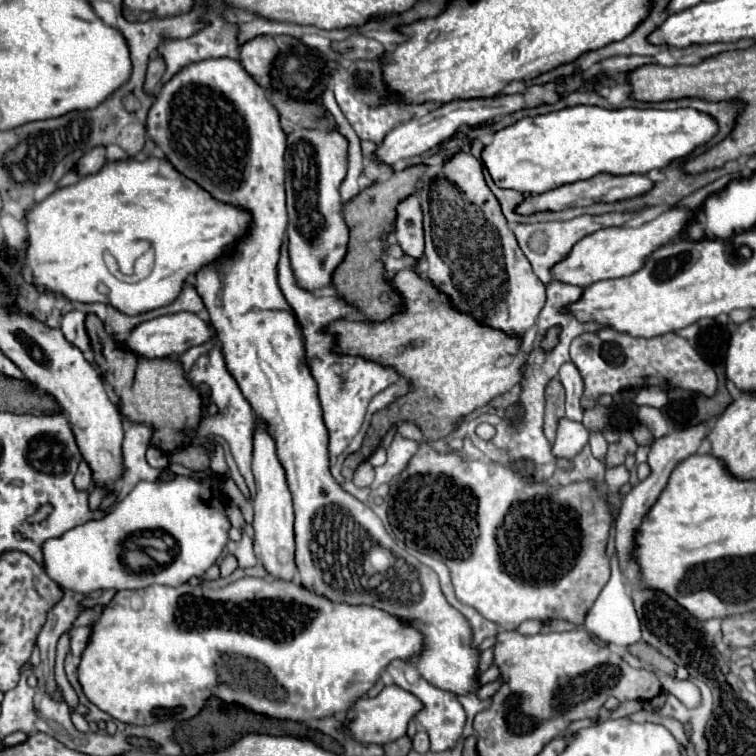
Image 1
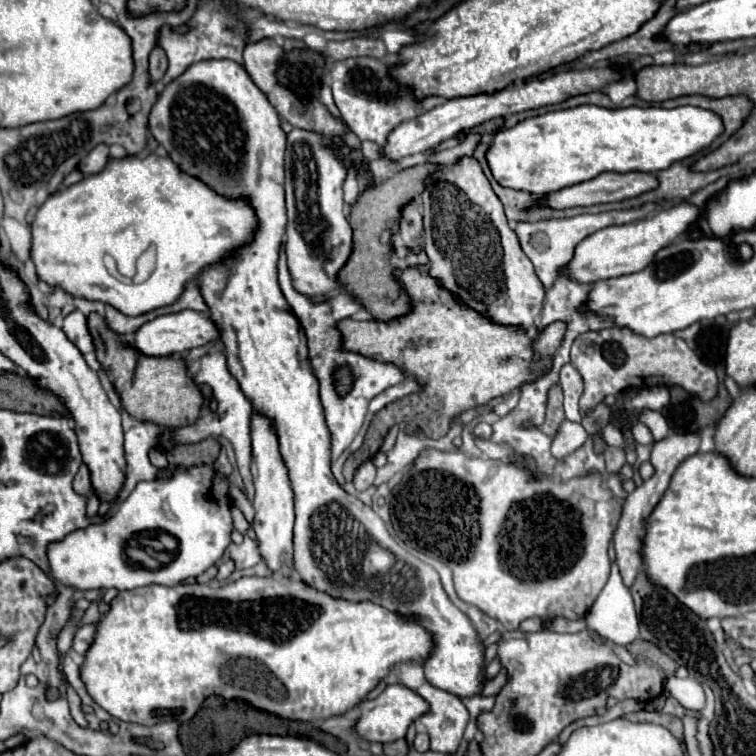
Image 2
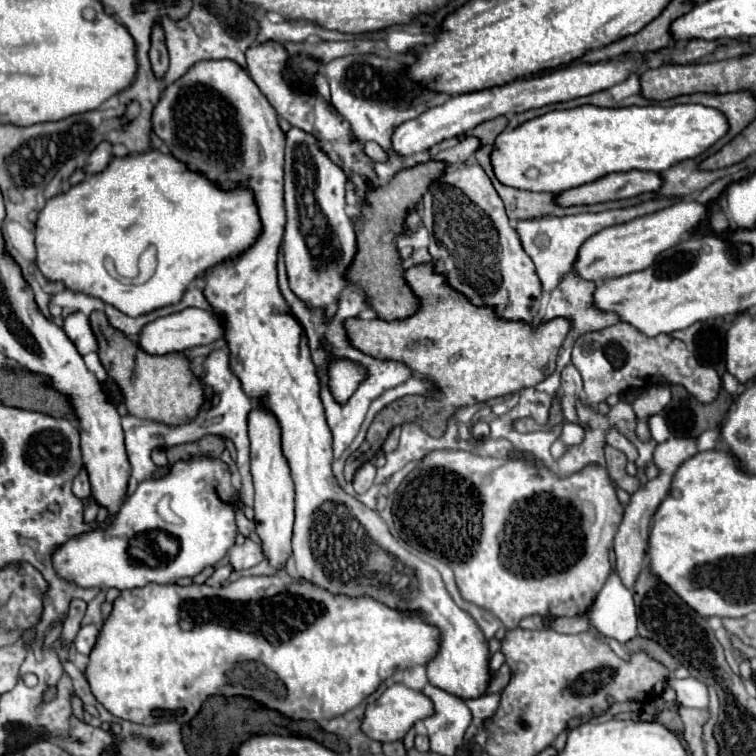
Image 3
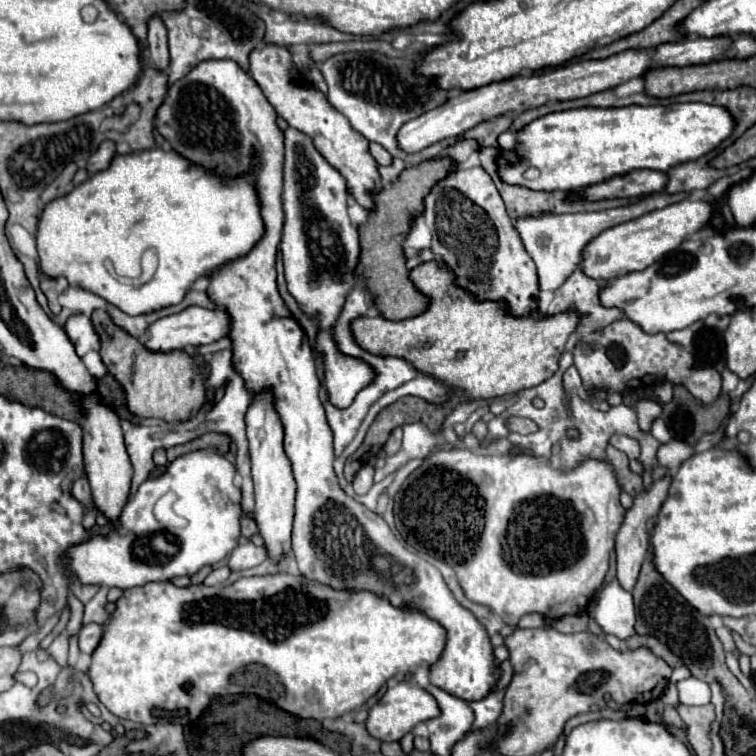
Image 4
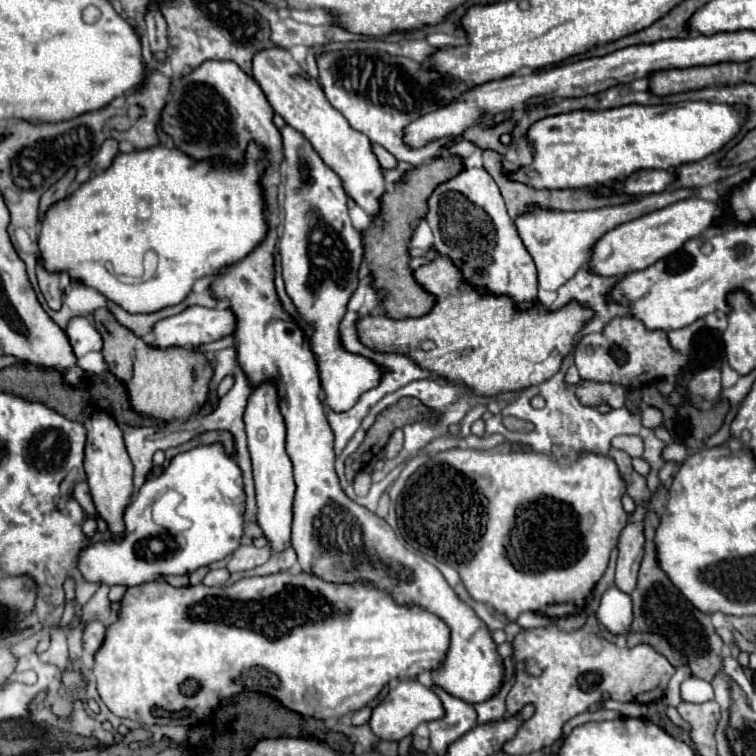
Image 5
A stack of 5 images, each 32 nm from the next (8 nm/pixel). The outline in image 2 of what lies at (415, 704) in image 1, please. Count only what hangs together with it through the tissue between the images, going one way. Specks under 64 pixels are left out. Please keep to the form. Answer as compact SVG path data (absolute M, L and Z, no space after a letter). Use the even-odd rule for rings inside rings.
M392 684L388 686L376 700L366 700L360 704L360 710L362 710L362 716L356 724L356 730L362 738L370 740L370 742L396 742L400 738L406 736L406 730L408 726L420 718L422 714L426 714L430 710L428 702L414 690L402 686L402 684Z

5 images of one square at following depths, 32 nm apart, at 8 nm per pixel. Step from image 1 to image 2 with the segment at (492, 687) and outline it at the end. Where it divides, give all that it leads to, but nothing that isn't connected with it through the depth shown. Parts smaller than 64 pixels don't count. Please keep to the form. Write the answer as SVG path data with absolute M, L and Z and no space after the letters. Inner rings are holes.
M500 670L500 672L492 678L492 680L488 680L488 682L486 682L482 696L492 696L492 694L498 694L498 692L502 690L502 686L506 684L506 680L508 680L506 670Z

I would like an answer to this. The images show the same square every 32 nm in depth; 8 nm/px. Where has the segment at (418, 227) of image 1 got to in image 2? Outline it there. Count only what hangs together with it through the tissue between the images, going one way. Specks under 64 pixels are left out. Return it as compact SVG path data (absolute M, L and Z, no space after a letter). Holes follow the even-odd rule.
M410 202L402 210L402 222L400 222L400 236L402 240L412 248L412 252L420 252L420 246L414 244L416 236L422 232L422 214L416 202Z

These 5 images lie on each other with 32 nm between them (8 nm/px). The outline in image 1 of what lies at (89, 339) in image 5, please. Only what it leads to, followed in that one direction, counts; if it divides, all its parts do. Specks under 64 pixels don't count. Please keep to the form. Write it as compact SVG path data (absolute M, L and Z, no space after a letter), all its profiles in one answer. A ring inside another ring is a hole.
M72 310L64 316L62 320L62 328L60 328L66 336L68 342L72 342L74 346L78 346L82 352L88 350L88 334L84 330L84 312L80 310Z

